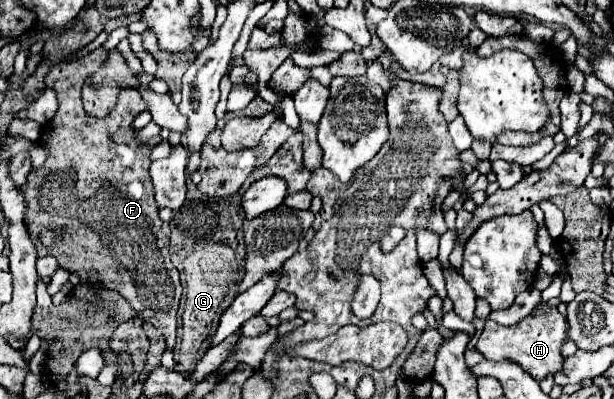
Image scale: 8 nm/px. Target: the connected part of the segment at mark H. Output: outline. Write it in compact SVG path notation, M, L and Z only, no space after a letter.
M540 304L530 316L526 316L516 326L500 326L492 320L486 320L476 348L484 354L486 360L494 360L494 362L514 360L514 362L518 362L536 382L540 382L546 376L560 372L560 368L564 364L562 344L564 344L566 332L568 332L566 316L562 316L554 306Z

